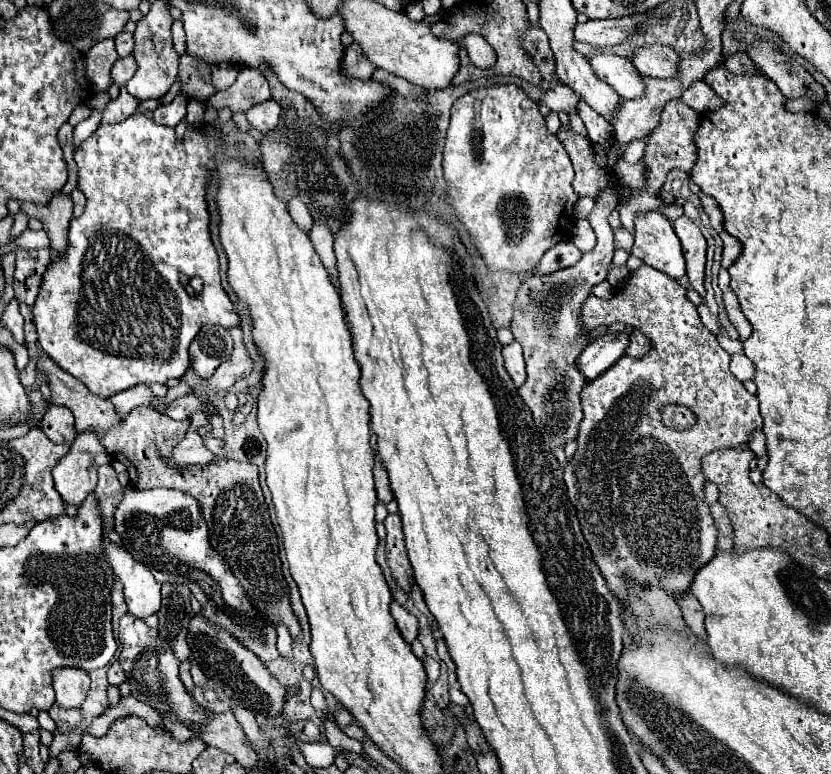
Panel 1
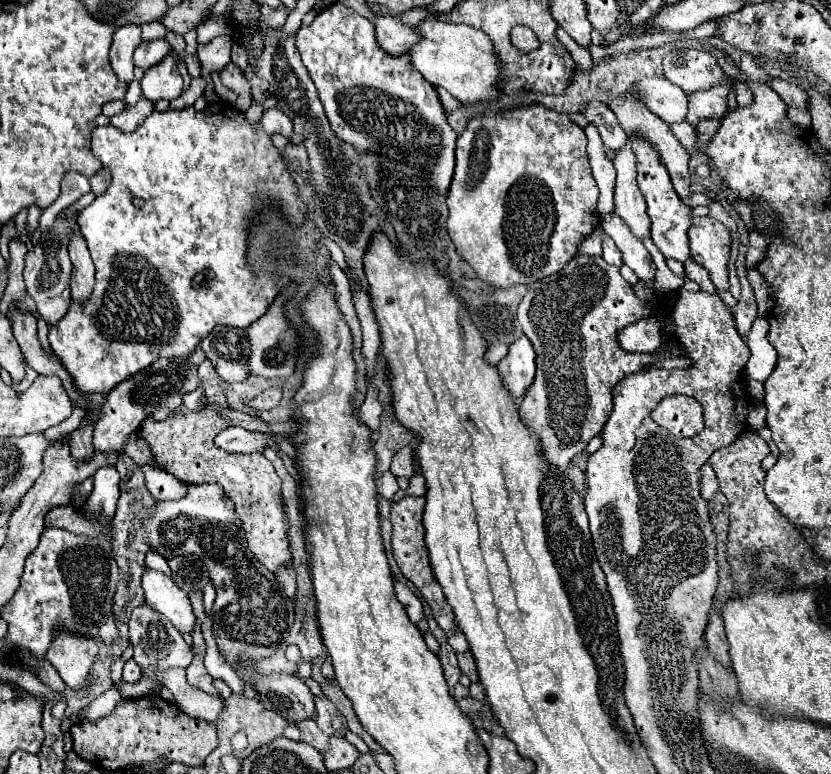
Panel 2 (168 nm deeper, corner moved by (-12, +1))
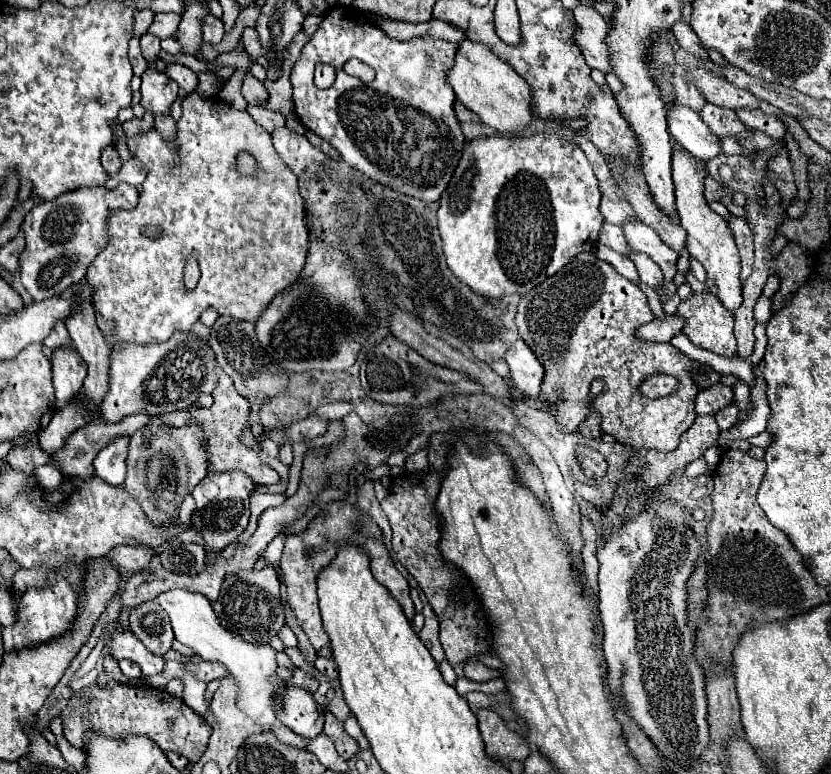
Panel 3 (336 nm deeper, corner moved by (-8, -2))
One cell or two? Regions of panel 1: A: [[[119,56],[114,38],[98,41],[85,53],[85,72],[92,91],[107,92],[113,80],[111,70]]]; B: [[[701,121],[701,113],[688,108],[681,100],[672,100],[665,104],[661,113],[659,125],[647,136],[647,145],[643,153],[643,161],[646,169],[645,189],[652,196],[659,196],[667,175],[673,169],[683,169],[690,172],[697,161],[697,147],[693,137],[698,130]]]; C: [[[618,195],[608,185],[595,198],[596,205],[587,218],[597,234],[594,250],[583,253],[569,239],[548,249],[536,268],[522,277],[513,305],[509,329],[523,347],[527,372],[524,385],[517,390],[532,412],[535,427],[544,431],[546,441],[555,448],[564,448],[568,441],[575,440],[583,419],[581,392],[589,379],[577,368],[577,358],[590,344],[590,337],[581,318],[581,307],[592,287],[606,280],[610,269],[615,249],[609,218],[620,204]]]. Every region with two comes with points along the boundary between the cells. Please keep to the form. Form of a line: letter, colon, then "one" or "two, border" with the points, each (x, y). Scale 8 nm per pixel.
A: one
B: one
C: two, border (583, 253), (575, 263), (569, 266), (559, 268), (547, 274), (534, 274), (524, 277)

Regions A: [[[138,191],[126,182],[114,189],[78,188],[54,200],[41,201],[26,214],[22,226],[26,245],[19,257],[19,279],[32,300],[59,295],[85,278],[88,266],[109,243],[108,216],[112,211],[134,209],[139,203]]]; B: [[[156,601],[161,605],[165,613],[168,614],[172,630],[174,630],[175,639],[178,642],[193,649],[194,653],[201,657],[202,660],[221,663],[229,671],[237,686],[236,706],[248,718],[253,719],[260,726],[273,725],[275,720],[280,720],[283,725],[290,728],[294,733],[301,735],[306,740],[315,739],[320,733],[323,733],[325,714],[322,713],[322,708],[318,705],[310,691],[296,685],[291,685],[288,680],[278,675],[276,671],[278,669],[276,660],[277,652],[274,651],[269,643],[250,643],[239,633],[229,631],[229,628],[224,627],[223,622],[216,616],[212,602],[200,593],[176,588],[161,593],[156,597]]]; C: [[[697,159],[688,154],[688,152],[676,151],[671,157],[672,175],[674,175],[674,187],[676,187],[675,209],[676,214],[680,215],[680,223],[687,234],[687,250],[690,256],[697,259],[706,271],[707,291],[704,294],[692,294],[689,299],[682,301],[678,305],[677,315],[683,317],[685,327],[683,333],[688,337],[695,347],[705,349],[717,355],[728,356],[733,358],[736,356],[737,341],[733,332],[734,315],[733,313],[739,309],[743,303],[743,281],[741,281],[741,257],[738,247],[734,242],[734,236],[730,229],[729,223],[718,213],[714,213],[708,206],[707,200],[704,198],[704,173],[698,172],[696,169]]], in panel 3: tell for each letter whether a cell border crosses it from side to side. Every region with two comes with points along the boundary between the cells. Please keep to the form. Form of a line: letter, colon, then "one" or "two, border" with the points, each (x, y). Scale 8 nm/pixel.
A: one
B: two, border (289, 684), (281, 694), (280, 704), (276, 710), (277, 719)
C: two, border (707, 290), (720, 301), (732, 314)

